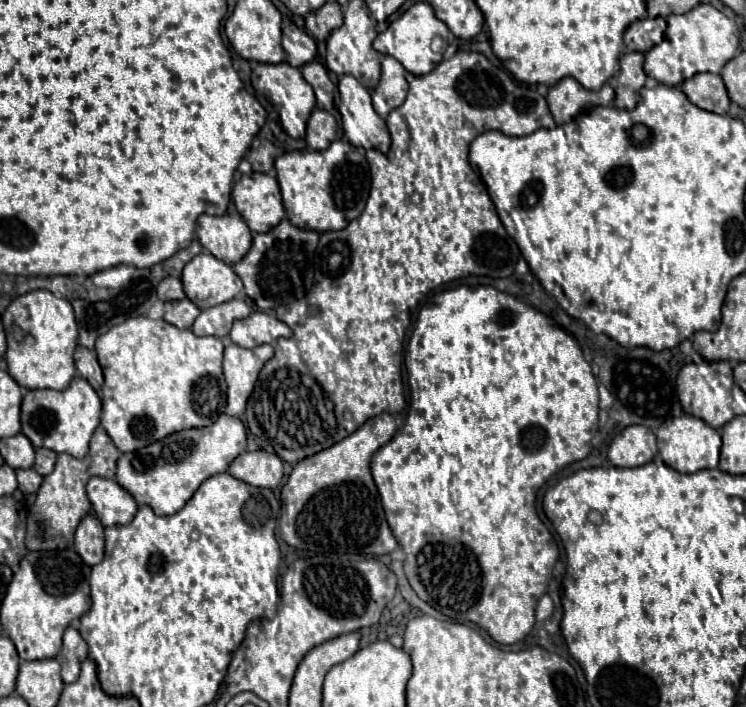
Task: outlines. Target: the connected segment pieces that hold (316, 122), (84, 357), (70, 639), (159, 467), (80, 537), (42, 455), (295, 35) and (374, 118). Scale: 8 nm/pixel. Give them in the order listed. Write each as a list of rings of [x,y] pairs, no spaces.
[[[314,109],[306,125],[306,143],[310,149],[326,149],[336,139],[336,119],[324,111]]]
[[[76,347],[74,361],[77,375],[84,377],[96,391],[100,391],[104,379],[102,379],[102,369],[98,365],[96,353],[86,347]]]
[[[68,627],[64,633],[64,647],[56,657],[62,665],[62,679],[64,683],[74,683],[80,675],[80,663],[88,657],[86,641],[80,637],[76,627]]]
[[[220,415],[210,427],[178,431],[144,449],[122,453],[116,467],[116,481],[136,499],[138,505],[150,505],[156,515],[174,515],[186,505],[202,481],[228,471],[234,457],[238,457],[244,449],[244,423],[236,417]]]
[[[86,515],[78,529],[74,539],[74,549],[84,559],[86,565],[98,565],[104,559],[104,527],[100,521],[92,515]]]
[[[36,449],[36,461],[34,461],[34,471],[40,475],[48,475],[54,469],[56,463],[56,453],[50,449]]]
[[[294,23],[284,25],[282,47],[286,51],[286,61],[292,67],[302,67],[316,57],[315,39],[312,39],[304,29],[298,29]]]
[[[342,75],[337,84],[340,93],[340,104],[338,106],[341,115],[341,123],[344,135],[356,148],[378,149],[380,153],[386,153],[390,149],[390,133],[386,127],[386,121],[374,111],[370,93],[364,85],[360,85],[352,75]]]

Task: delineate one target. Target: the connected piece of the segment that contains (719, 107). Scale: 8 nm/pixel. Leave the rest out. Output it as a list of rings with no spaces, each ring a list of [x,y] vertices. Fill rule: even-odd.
[[[698,73],[692,79],[686,79],[682,91],[700,109],[720,113],[720,115],[726,115],[730,109],[730,97],[720,75]]]

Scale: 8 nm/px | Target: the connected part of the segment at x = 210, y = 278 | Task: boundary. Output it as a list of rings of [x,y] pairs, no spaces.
[[[198,253],[182,271],[186,297],[200,309],[214,307],[238,297],[244,289],[232,265],[216,259],[212,253]]]

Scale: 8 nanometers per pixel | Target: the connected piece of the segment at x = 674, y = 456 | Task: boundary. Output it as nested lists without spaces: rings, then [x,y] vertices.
[[[682,414],[679,417],[668,418],[668,421],[660,425],[656,439],[664,463],[680,473],[696,473],[700,469],[714,469],[718,465],[722,445],[720,433],[694,415]]]

